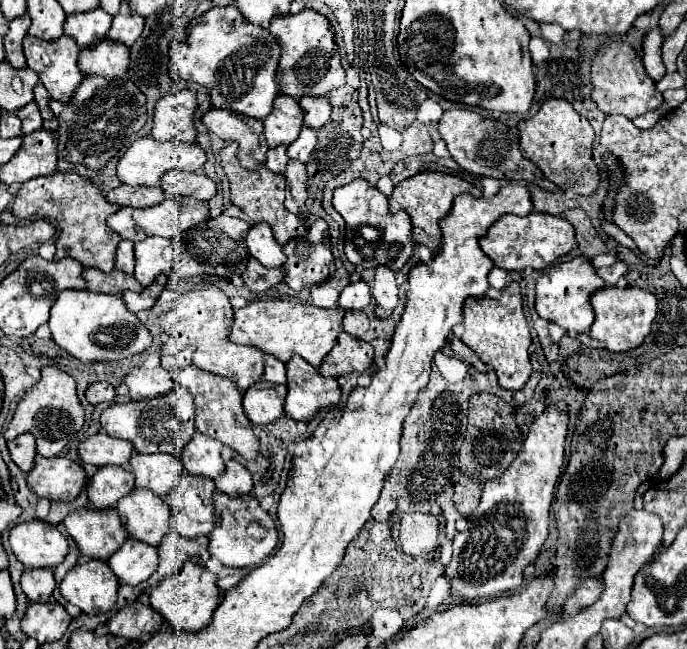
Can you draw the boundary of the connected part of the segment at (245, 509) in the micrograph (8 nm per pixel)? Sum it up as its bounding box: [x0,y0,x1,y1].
[208,491,278,567]

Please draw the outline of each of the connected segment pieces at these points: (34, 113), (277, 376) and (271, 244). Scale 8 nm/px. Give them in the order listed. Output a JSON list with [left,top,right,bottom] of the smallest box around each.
[[16,101,42,135],[264,355,286,383],[246,223,284,267]]

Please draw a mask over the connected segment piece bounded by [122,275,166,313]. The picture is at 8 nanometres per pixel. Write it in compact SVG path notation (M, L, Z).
M160 275L152 285L144 287L140 293L132 293L132 291L124 291L122 299L126 303L126 307L132 311L132 313L138 313L142 309L150 309L156 299L160 297L162 289L164 289L164 283L166 283L166 275Z

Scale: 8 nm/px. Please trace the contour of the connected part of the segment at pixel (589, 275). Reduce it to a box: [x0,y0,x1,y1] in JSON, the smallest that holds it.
[536,257,604,335]

